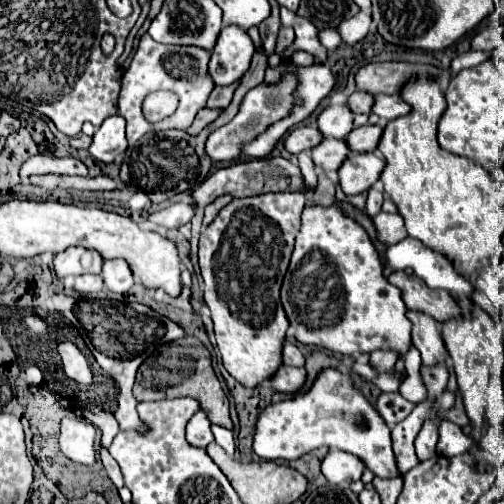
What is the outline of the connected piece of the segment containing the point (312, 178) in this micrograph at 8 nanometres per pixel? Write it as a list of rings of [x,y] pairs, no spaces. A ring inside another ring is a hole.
[[[304,151],[298,154],[297,159],[307,189],[314,192],[318,185],[317,171],[315,170],[315,165],[309,155],[309,152]]]

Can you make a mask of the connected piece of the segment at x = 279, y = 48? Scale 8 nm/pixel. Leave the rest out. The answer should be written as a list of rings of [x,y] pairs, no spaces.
[[[281,27],[278,33],[275,52],[280,54],[283,52],[295,39],[294,30],[290,27]]]

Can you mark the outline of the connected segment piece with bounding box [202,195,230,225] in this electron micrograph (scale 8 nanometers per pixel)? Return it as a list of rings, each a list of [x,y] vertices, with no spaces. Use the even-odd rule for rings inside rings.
[[[224,195],[224,197],[218,197],[216,201],[212,201],[210,205],[206,205],[206,209],[204,209],[204,225],[210,225],[212,221],[214,221],[214,217],[218,215],[218,211],[226,205],[230,201],[230,195]]]

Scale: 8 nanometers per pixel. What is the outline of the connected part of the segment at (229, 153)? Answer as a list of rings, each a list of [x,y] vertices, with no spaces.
[[[286,73],[278,85],[258,85],[256,89],[248,91],[244,95],[242,103],[240,103],[240,111],[236,113],[236,117],[228,125],[216,129],[206,139],[206,145],[204,145],[206,155],[212,161],[236,159],[240,155],[240,147],[246,141],[252,141],[256,135],[260,135],[266,129],[266,125],[270,125],[270,123],[274,123],[274,121],[278,121],[278,119],[282,119],[282,117],[286,117],[290,113],[290,101],[292,101],[290,93],[292,93],[294,85],[296,85],[296,79],[292,77],[292,73]]]

